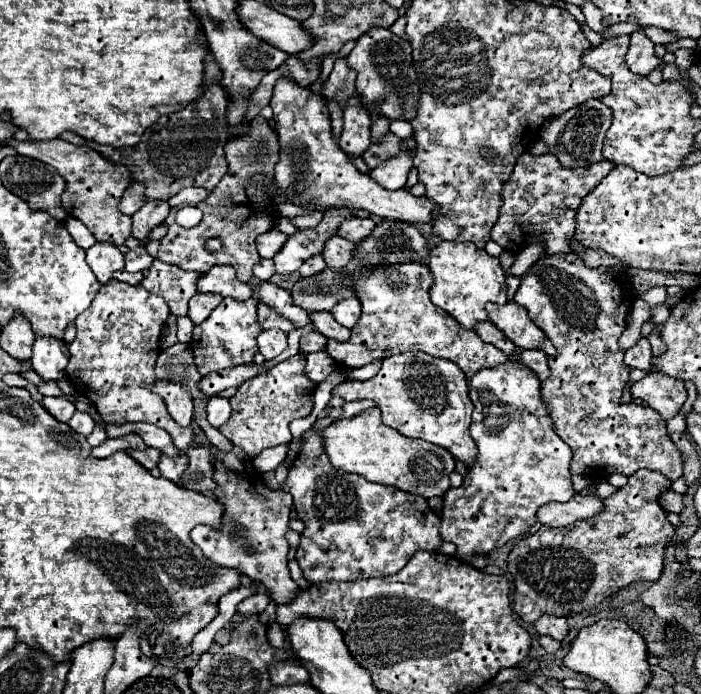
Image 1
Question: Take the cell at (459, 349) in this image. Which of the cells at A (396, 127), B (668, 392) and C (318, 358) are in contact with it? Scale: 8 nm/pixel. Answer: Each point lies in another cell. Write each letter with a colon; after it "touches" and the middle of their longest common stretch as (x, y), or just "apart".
A: apart
B: apart
C: touches (331, 357)

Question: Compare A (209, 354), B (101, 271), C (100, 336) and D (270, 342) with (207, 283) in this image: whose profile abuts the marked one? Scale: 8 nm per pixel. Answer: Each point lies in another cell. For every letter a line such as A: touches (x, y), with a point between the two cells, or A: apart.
A: touches (238, 299)
B: apart
C: apart
D: apart

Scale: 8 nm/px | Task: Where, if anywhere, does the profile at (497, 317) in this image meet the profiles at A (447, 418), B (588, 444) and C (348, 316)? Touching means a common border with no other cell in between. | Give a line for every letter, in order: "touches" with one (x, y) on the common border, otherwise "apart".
A: apart
B: touches (538, 327)
C: apart

